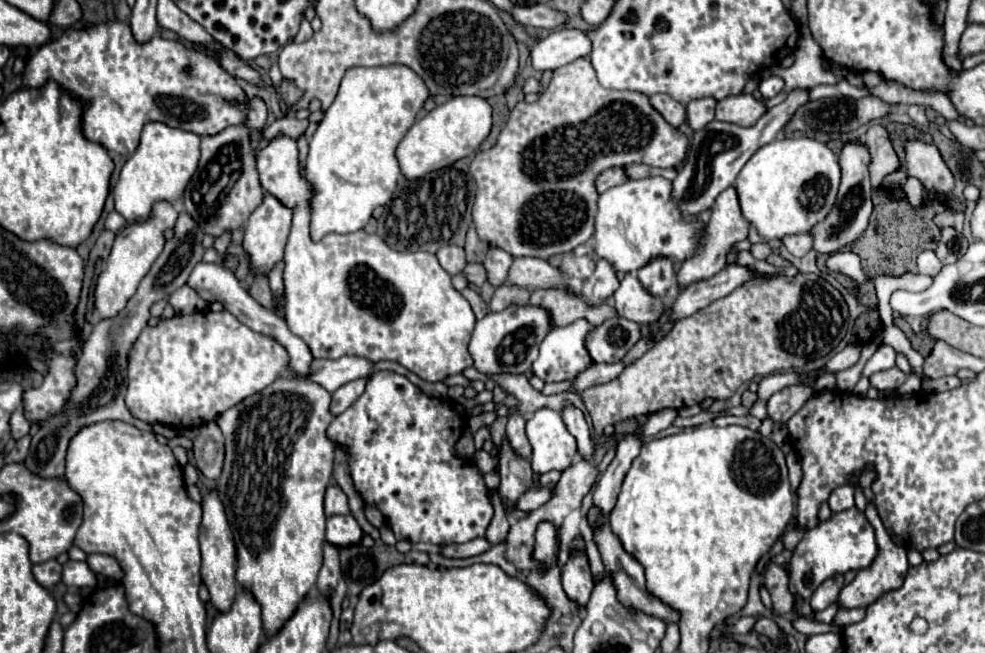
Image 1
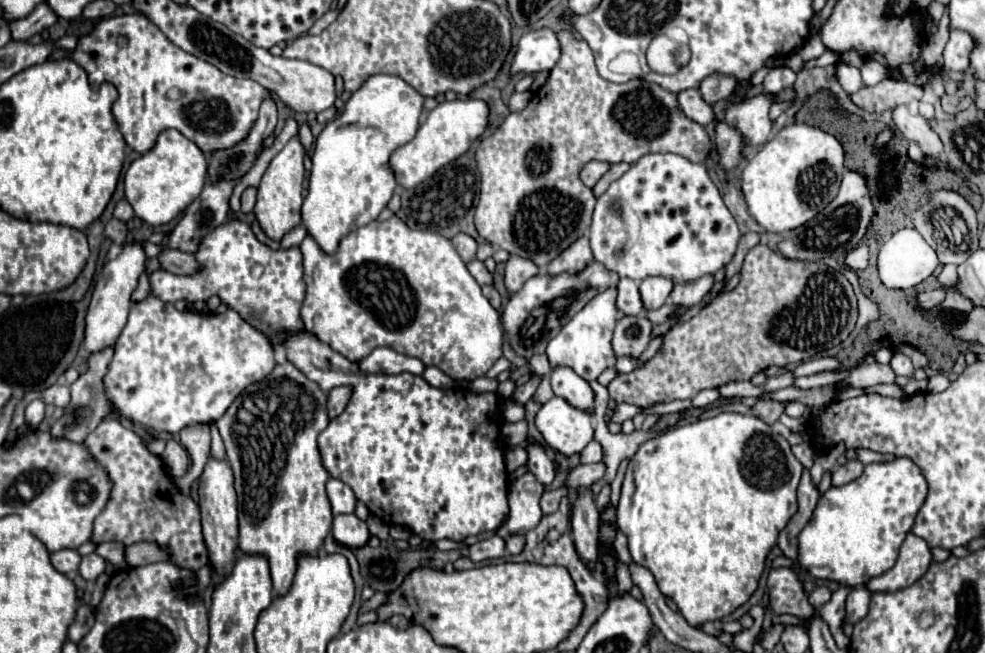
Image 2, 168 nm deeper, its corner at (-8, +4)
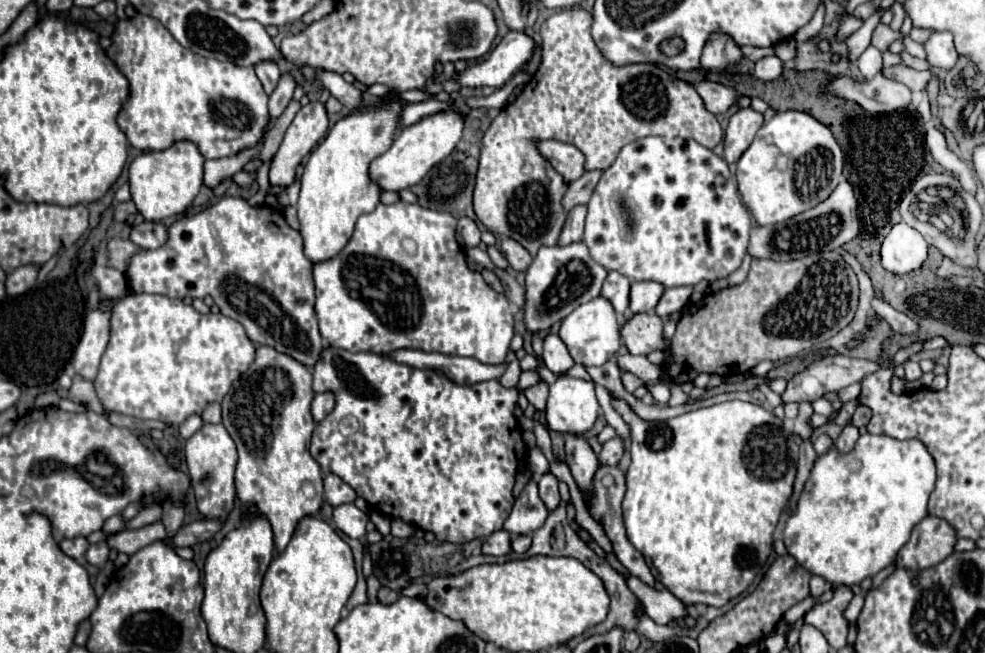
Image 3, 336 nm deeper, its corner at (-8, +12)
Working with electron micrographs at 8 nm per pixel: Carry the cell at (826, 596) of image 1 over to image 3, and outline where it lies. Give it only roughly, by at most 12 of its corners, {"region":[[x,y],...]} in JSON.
{"region":[[822,577],[810,579],[810,595],[820,597],[832,585]]}

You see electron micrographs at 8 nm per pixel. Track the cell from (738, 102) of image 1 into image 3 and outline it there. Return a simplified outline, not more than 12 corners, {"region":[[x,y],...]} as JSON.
{"region":[[754,109],[730,117],[724,159],[736,163],[764,117]]}

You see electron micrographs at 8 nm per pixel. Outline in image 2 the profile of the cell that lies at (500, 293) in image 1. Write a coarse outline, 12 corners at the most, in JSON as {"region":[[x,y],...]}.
{"region":[[510,255],[506,261],[508,293],[520,291],[540,269],[530,259]]}

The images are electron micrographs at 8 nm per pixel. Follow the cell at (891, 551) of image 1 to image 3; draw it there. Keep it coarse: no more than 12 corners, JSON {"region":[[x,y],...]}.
{"region":[[928,515],[914,527],[896,565],[934,567],[954,551],[956,529]]}

